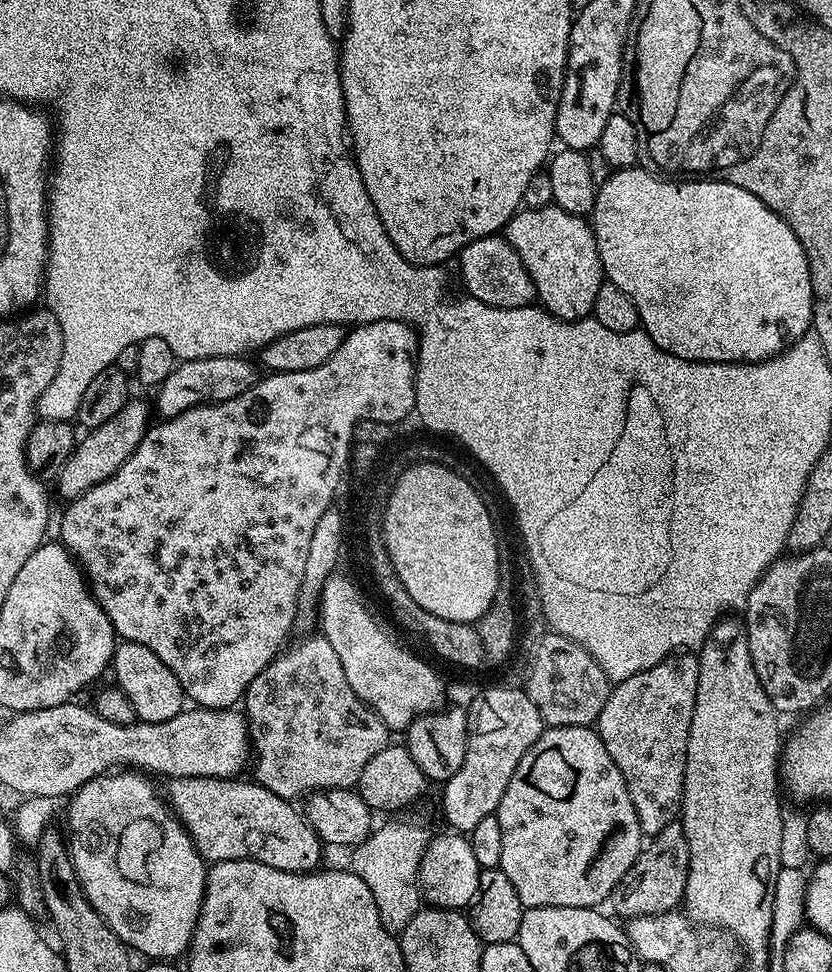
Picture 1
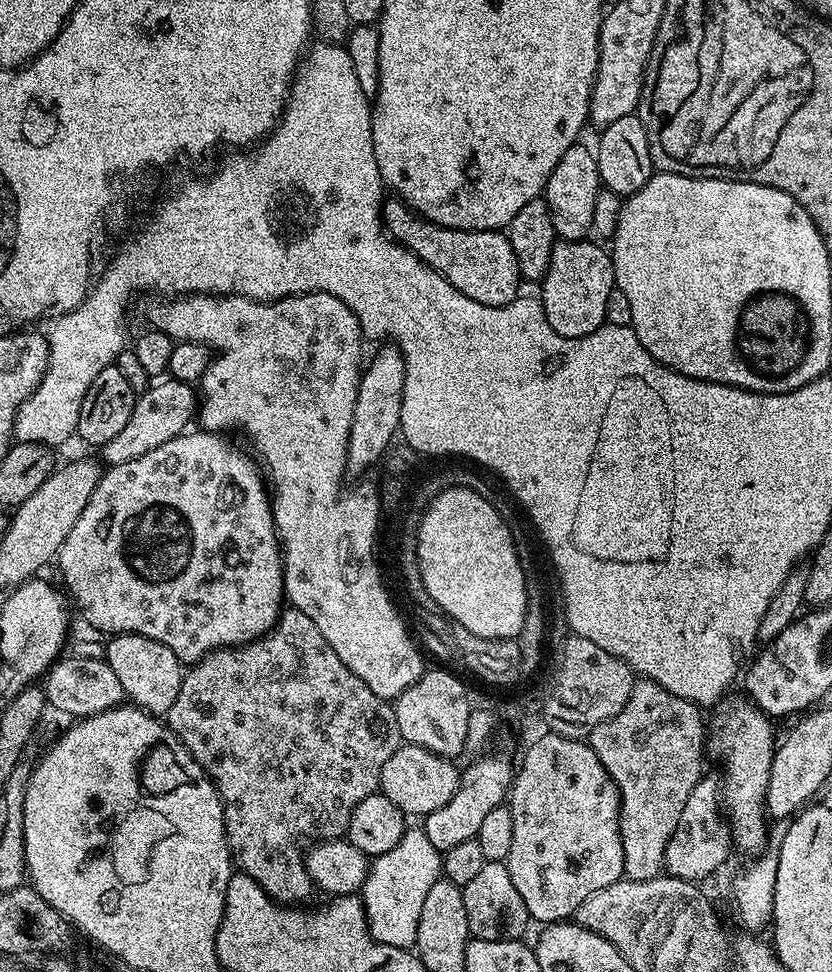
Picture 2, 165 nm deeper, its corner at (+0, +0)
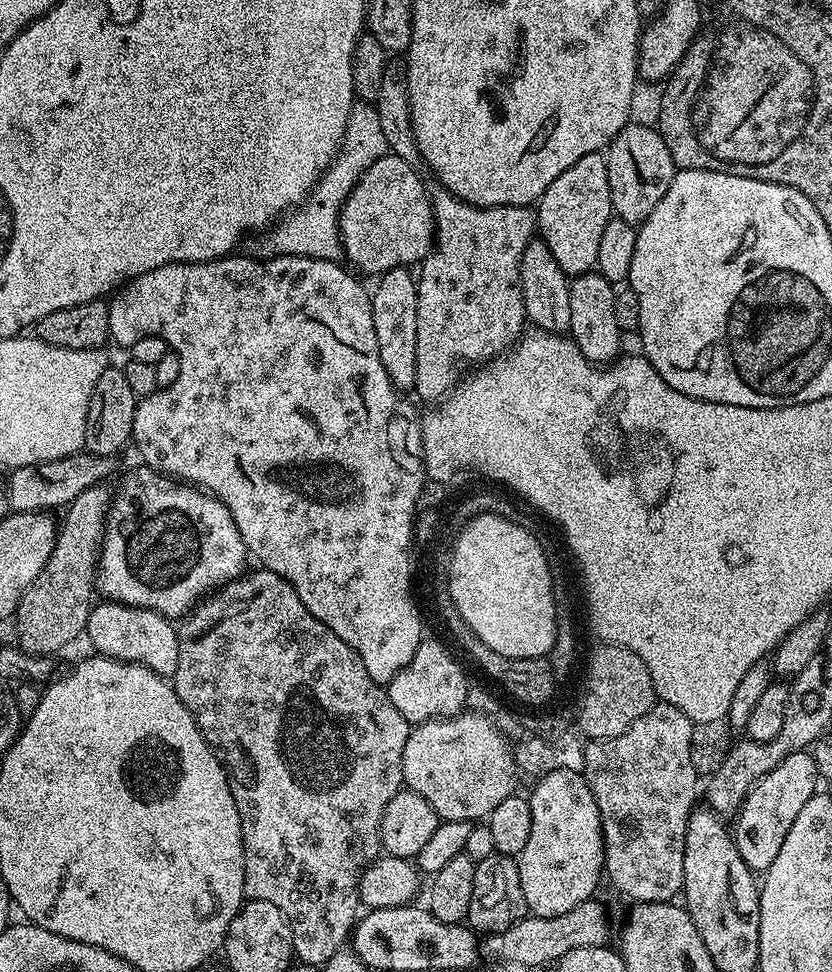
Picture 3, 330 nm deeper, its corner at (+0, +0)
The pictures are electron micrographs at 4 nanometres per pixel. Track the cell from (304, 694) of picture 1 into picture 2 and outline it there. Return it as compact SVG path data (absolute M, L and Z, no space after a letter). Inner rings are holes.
M288 606L280 613L280 619L266 635L260 636L249 644L234 648L219 648L213 652L207 652L202 659L196 661L184 672L184 677L178 690L178 698L174 698L174 706L166 714L166 723L175 736L180 739L182 746L190 750L192 757L202 766L202 770L208 775L213 786L218 790L220 800L224 804L224 833L228 835L228 850L232 853L235 867L243 875L254 878L266 890L268 895L277 902L283 902L288 906L300 906L311 892L314 885L310 874L304 865L305 853L300 852L296 845L299 836L316 836L320 840L334 840L343 837L348 830L350 814L362 802L362 798L370 798L380 787L382 778L382 766L390 759L390 754L399 748L402 741L398 730L398 718L395 707L389 701L378 698L338 654L334 654L330 642L322 638L322 630L306 618L297 608Z

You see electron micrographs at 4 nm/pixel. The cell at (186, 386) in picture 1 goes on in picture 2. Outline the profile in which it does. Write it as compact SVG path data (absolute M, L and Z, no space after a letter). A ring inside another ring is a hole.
M171 378L161 379L137 395L136 405L134 410L130 410L130 419L126 426L122 426L122 431L114 438L110 438L110 442L102 445L99 449L99 459L105 465L111 466L130 462L130 458L142 458L146 450L155 450L157 446L162 446L162 442L170 442L170 438L185 431L191 425L188 424L191 420L193 423L197 412L198 392L193 385Z

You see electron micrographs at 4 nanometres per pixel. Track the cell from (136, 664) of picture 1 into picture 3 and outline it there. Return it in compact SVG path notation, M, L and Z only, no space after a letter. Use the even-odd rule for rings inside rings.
M115 602L93 603L86 629L86 640L96 647L93 649L101 656L108 656L112 660L124 660L128 664L141 664L165 678L171 678L178 666L180 634L177 625L154 610Z

